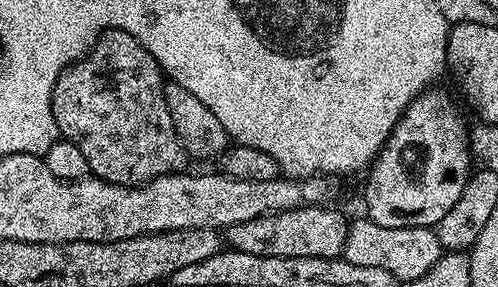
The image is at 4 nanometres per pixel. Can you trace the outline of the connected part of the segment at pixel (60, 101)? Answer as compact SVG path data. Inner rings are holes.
M103 31L90 54L63 71L52 93L52 113L59 136L84 153L84 161L88 161L90 175L95 179L125 187L138 187L161 175L181 172L185 168L182 166L188 163L188 156L172 125L172 113L166 101L164 72L152 53L144 49L144 45L123 31Z

